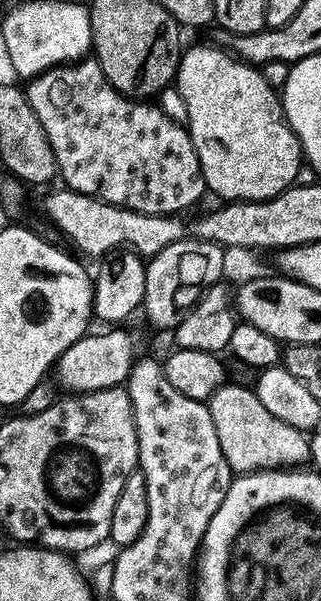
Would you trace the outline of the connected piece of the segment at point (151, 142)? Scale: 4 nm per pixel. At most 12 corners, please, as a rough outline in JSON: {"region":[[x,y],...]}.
{"region":[[95,58],[26,88],[59,179],[144,216],[208,192],[192,133]]}

